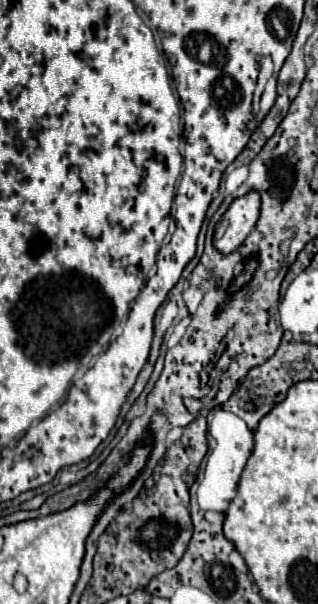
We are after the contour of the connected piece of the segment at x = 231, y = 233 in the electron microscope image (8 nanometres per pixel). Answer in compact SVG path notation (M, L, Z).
M249 192L233 200L229 210L221 218L223 224L219 224L215 230L213 246L217 252L229 254L243 244L243 238L247 238L247 234L255 228L255 222L259 218L259 206L261 200L257 192Z

